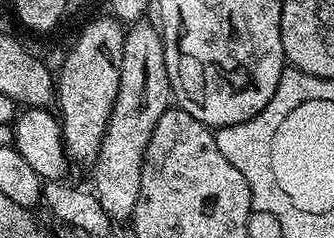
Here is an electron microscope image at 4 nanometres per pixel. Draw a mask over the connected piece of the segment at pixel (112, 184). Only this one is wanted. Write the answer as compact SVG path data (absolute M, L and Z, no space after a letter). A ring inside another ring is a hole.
M143 18L125 29L124 58L120 58L120 90L116 90L114 109L108 118L98 159L92 165L92 192L104 208L104 213L113 222L133 221L136 202L140 198L144 154L148 150L152 130L172 106L162 33L148 21L149 19Z

